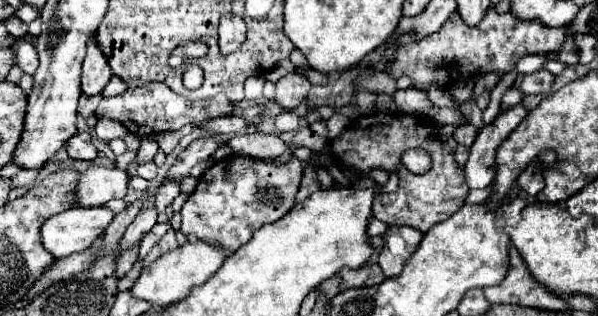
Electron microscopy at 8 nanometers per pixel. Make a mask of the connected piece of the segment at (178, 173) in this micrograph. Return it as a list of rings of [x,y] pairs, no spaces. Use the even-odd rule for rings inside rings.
[[[212,137],[208,139],[200,139],[192,145],[188,145],[174,161],[172,165],[172,175],[168,173],[168,177],[164,181],[170,181],[170,177],[174,179],[182,179],[186,175],[190,175],[190,169],[198,163],[198,161],[204,161],[204,159],[210,159],[210,155],[218,149],[220,143],[216,143]]]

